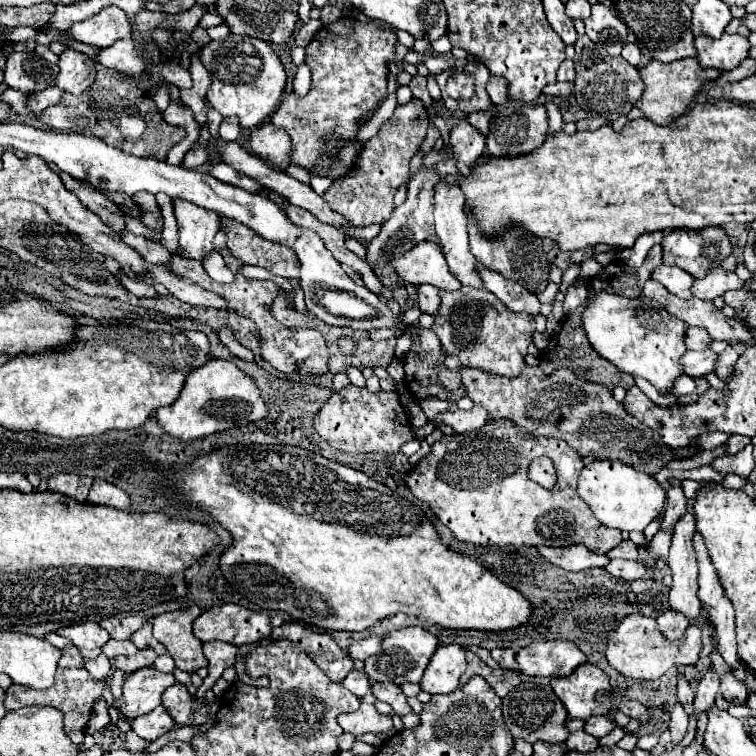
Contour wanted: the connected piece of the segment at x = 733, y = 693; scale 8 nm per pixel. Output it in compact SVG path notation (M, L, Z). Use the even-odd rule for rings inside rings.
M714 648L714 652L710 654L710 658L712 658L712 666L716 668L716 672L718 672L720 678L722 678L722 682L720 682L720 692L722 692L722 696L724 696L724 700L730 702L732 706L744 706L744 704L746 704L746 698L748 698L746 686L734 678L732 668L726 666L726 662L722 662L722 656L718 654L716 648Z

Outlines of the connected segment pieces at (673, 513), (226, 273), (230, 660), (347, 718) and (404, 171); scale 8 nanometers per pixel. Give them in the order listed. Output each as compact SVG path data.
M670 486L668 492L666 492L666 496L668 496L668 502L666 502L664 518L662 518L662 524L660 524L662 530L666 530L674 522L678 522L678 518L686 512L686 504L688 504L688 500L686 500L686 496L684 496L684 492L680 488Z
M218 252L210 254L210 258L206 258L206 262L202 262L202 266L208 272L208 276L220 284L228 284L234 280L234 274L228 270L228 266L224 264L224 260Z
M206 642L202 648L204 648L204 656L208 658L208 676L198 688L198 694L202 694L204 690L210 690L214 682L222 676L222 672L234 666L236 652L238 652L236 646L230 646L226 642Z
M360 704L360 708L356 712L350 714L342 714L338 716L338 724L342 726L344 732L352 732L352 734L364 734L364 732L386 732L392 726L392 716L390 714L380 714L374 704Z
M398 104L394 116L380 128L376 136L372 136L356 162L356 168L342 180L336 180L330 190L324 194L326 204L342 214L354 226L370 226L382 224L390 218L394 210L394 194L398 186L408 178L410 160L420 150L428 130L428 110L424 104Z

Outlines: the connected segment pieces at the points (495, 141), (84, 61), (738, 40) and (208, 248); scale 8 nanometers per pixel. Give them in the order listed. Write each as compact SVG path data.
M506 102L504 106L496 106L492 112L490 132L486 136L486 148L496 158L514 158L516 154L530 154L548 136L548 114L542 104L522 104L522 102Z
M66 50L60 54L58 60L60 72L58 72L58 88L80 96L88 86L92 86L94 78L96 78L96 70L94 70L94 62L90 62L90 58L82 52L74 52L74 50Z
M724 32L718 40L710 36L698 36L694 40L694 46L698 50L698 62L702 68L718 68L722 72L728 72L748 58L750 44L746 36Z
M172 198L172 204L180 236L178 254L184 258L202 260L214 250L212 240L220 226L218 214L212 210L202 210L192 202L182 202L182 198Z

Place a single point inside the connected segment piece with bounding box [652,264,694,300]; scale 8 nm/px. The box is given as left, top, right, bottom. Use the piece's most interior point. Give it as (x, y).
(675, 279)

